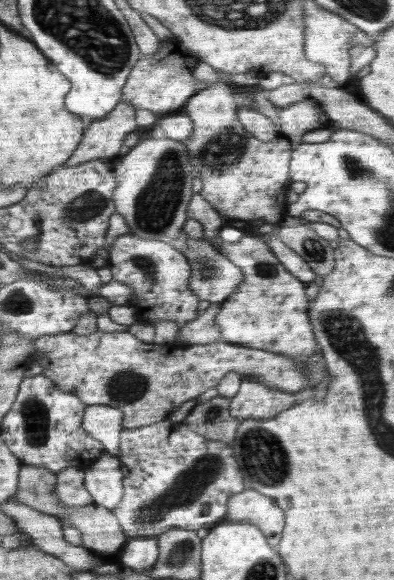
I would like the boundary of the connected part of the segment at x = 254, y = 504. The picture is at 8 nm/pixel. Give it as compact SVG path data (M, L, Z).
M247 488L229 498L226 518L231 522L243 520L255 524L267 538L269 546L279 544L281 530L285 524L283 510L279 510L279 506L271 498Z

